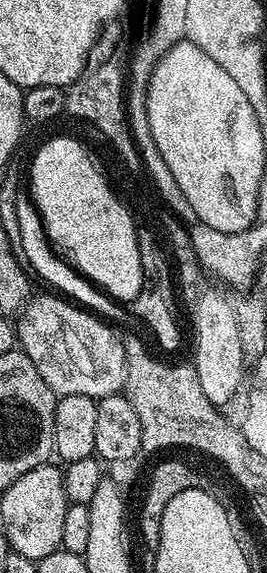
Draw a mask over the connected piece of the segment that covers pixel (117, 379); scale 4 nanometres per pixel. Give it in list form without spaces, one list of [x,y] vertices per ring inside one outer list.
[[[37,293],[29,298],[28,303],[24,305],[22,317],[16,322],[19,349],[24,351],[24,355],[31,360],[34,368],[38,368],[38,376],[42,376],[42,380],[46,380],[46,384],[50,384],[50,388],[58,396],[77,394],[99,400],[111,394],[121,393],[127,378],[127,358],[124,355],[124,342],[121,336],[119,338],[111,330],[113,327],[96,314],[55,293],[47,293]]]

